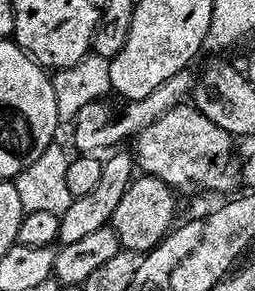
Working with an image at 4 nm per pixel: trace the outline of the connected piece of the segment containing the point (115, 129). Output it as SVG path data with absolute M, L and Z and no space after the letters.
M190 68L182 69L177 75L173 75L173 79L165 79L165 83L161 83L161 87L157 87L157 91L153 91L153 95L145 95L145 99L137 99L136 101L100 99L85 103L85 107L81 107L81 111L73 119L75 125L75 145L80 154L83 155L99 155L102 149L110 150L112 147L119 147L123 140L134 138L135 134L140 133L142 129L151 121L155 121L163 113L168 113L174 105L180 104L184 100L183 97L192 92L193 89L193 73Z

